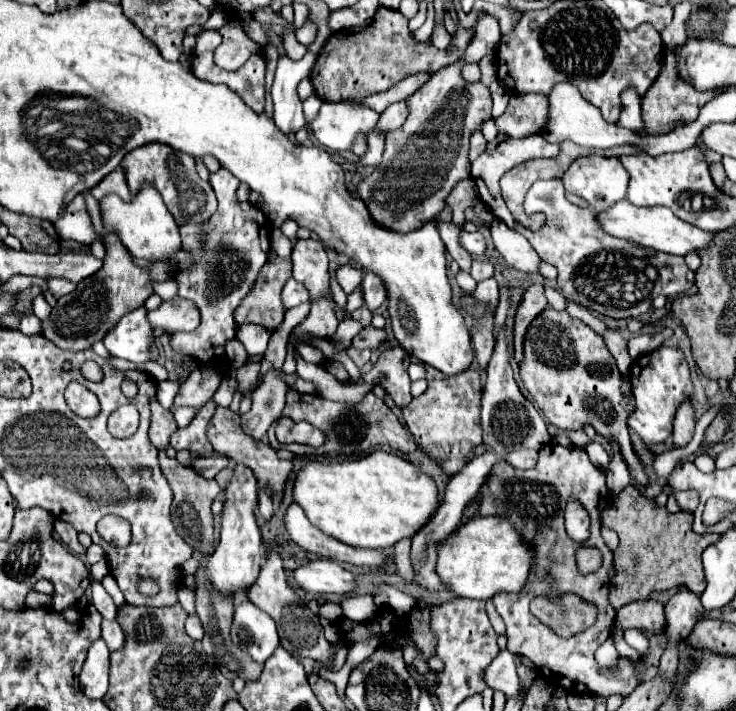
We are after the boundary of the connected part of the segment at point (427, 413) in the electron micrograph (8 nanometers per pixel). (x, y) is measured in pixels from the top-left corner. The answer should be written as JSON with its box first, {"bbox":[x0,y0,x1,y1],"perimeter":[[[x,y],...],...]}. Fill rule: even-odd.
{"bbox":[403,368,483,476],"perimeter":[[[469,368],[457,376],[431,380],[427,392],[421,394],[419,398],[413,398],[411,404],[403,408],[403,420],[409,428],[415,444],[419,446],[419,450],[425,456],[429,456],[433,462],[437,462],[447,476],[457,474],[465,464],[469,464],[475,458],[475,448],[481,444],[481,438],[483,438],[481,418],[479,418],[479,414],[481,414],[481,390],[483,390],[483,386],[481,386],[479,370]]]}

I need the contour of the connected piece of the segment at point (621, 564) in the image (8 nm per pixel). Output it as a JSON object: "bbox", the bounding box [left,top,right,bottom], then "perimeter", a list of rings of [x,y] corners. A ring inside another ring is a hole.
{"bbox":[601,486,713,611],"perimeter":[[[627,486],[623,492],[613,496],[611,504],[601,512],[601,524],[619,534],[619,546],[614,551],[616,575],[615,578],[610,579],[609,584],[609,598],[616,611],[623,607],[623,604],[645,600],[651,592],[661,592],[671,588],[689,588],[695,594],[703,594],[705,576],[701,566],[701,554],[707,548],[707,538],[709,538],[709,546],[713,544],[713,534],[709,536],[695,534],[691,528],[693,524],[691,512],[669,514],[665,506],[659,506],[653,498],[645,498],[635,486]]]}

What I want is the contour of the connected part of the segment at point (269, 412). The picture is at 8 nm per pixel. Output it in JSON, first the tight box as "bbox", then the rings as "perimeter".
{"bbox":[241,372,287,440],"perimeter":[[[267,372],[261,386],[251,394],[253,408],[249,414],[241,414],[243,432],[255,440],[263,440],[267,428],[281,416],[287,396],[287,384],[277,376],[277,372]]]}

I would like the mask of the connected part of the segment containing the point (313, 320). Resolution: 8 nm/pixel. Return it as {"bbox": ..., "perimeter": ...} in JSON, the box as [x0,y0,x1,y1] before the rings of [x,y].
{"bbox":[293,298,339,338],"perimeter":[[[317,298],[311,302],[309,316],[293,330],[293,334],[313,334],[321,338],[331,338],[337,326],[339,318],[335,314],[335,304],[331,302],[331,298]]]}

